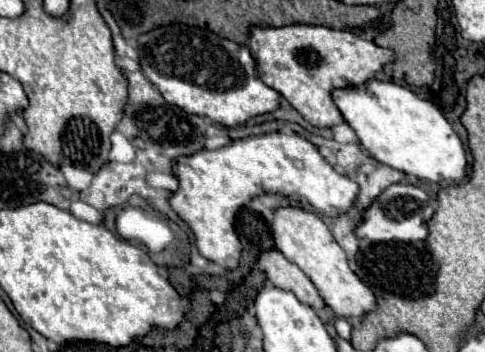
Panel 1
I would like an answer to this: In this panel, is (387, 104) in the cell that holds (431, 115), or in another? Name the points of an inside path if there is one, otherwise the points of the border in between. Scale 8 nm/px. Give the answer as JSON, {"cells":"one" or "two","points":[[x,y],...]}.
{"cells":"one","points":[[421,122]]}

